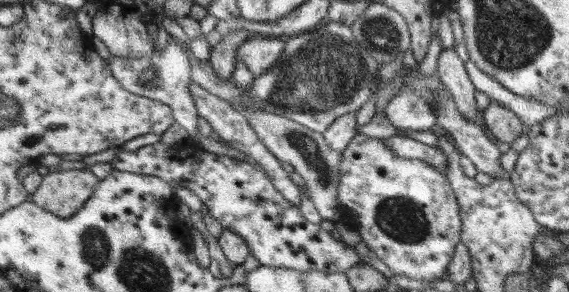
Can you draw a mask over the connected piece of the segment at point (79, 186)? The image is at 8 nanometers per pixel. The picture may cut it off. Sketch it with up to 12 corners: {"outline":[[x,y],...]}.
{"outline":[[86,169],[43,176],[28,200],[72,217],[99,178]]}

